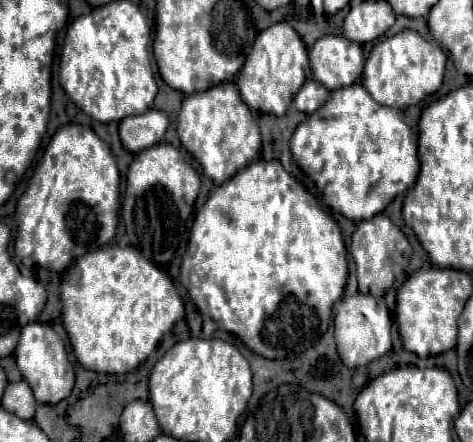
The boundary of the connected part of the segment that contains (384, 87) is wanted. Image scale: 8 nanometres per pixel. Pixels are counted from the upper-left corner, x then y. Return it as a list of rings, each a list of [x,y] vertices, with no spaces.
[[[403,30],[373,46],[365,64],[363,86],[379,104],[391,108],[407,108],[419,104],[427,94],[433,94],[441,88],[445,62],[447,56],[437,42],[427,42],[415,30]]]

